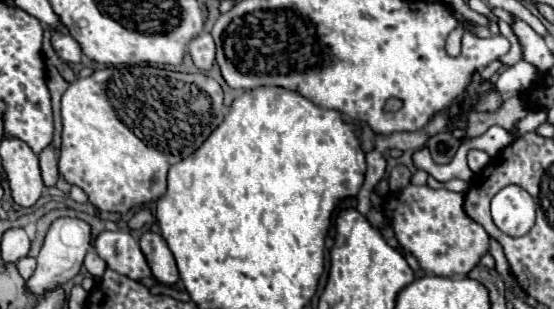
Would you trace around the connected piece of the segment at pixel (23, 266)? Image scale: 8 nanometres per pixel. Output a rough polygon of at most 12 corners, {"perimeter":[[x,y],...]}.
{"perimeter":[[26,256],[18,262],[24,280],[32,276],[36,258]]}

